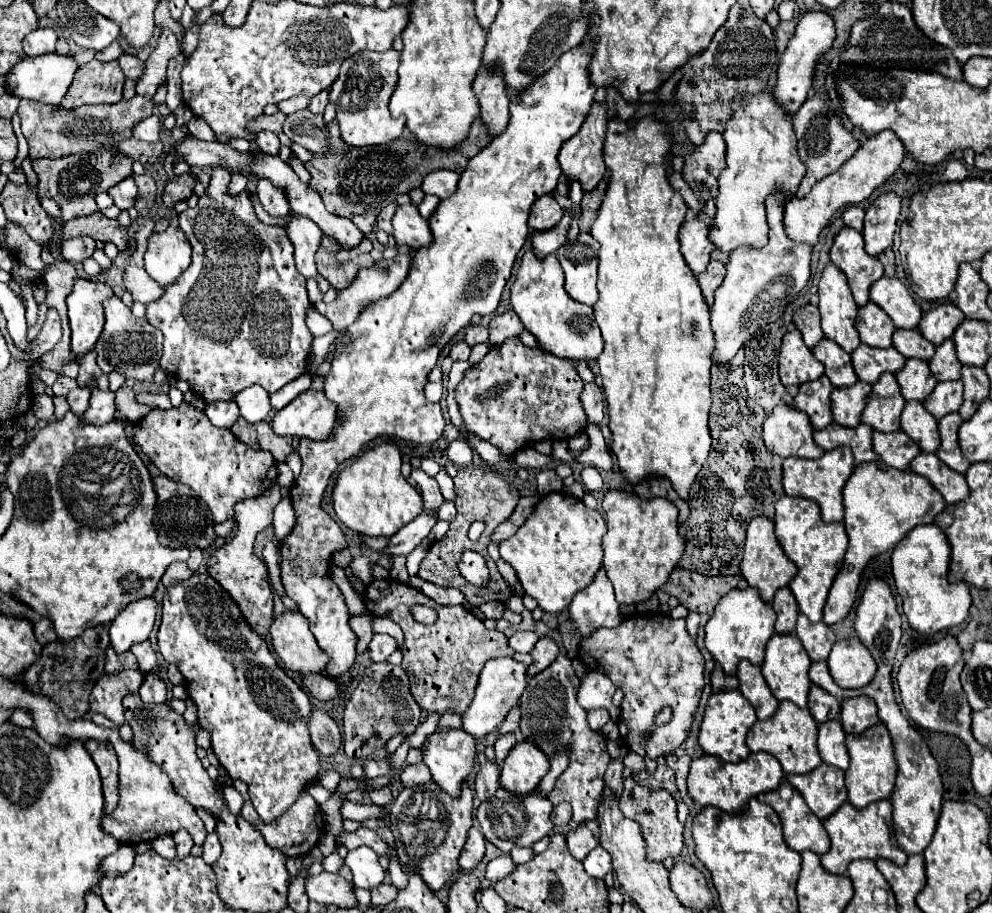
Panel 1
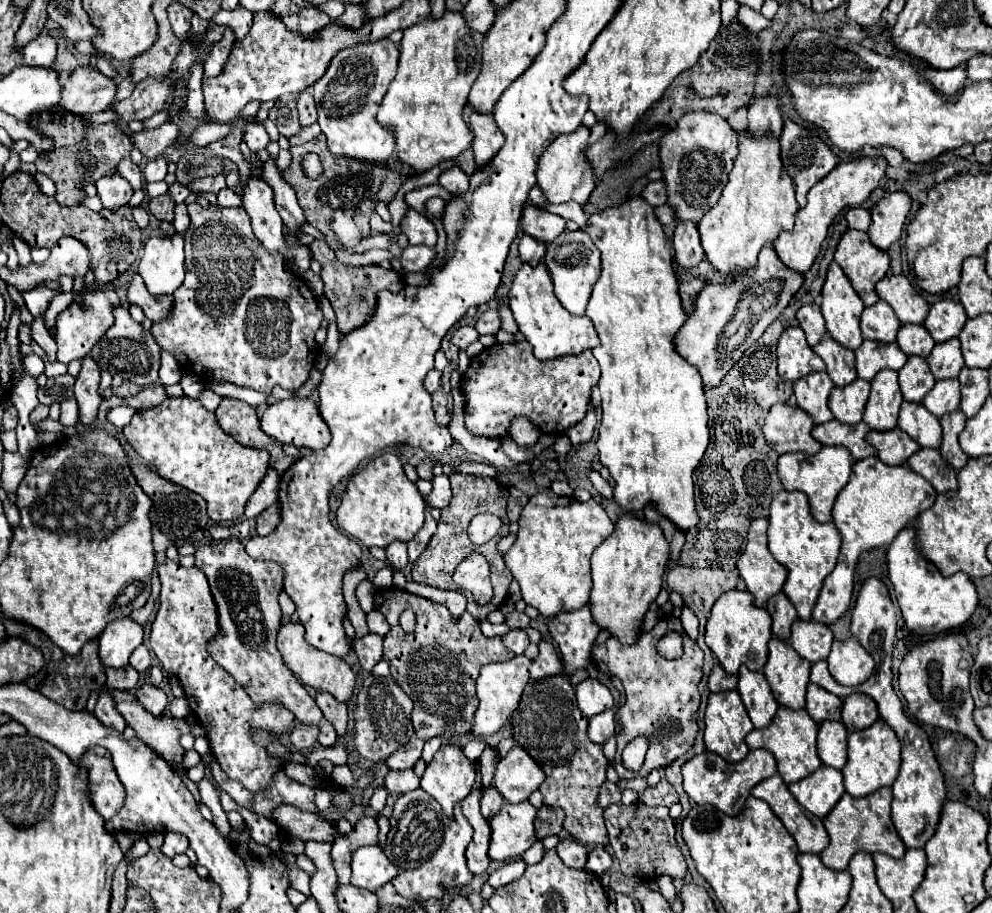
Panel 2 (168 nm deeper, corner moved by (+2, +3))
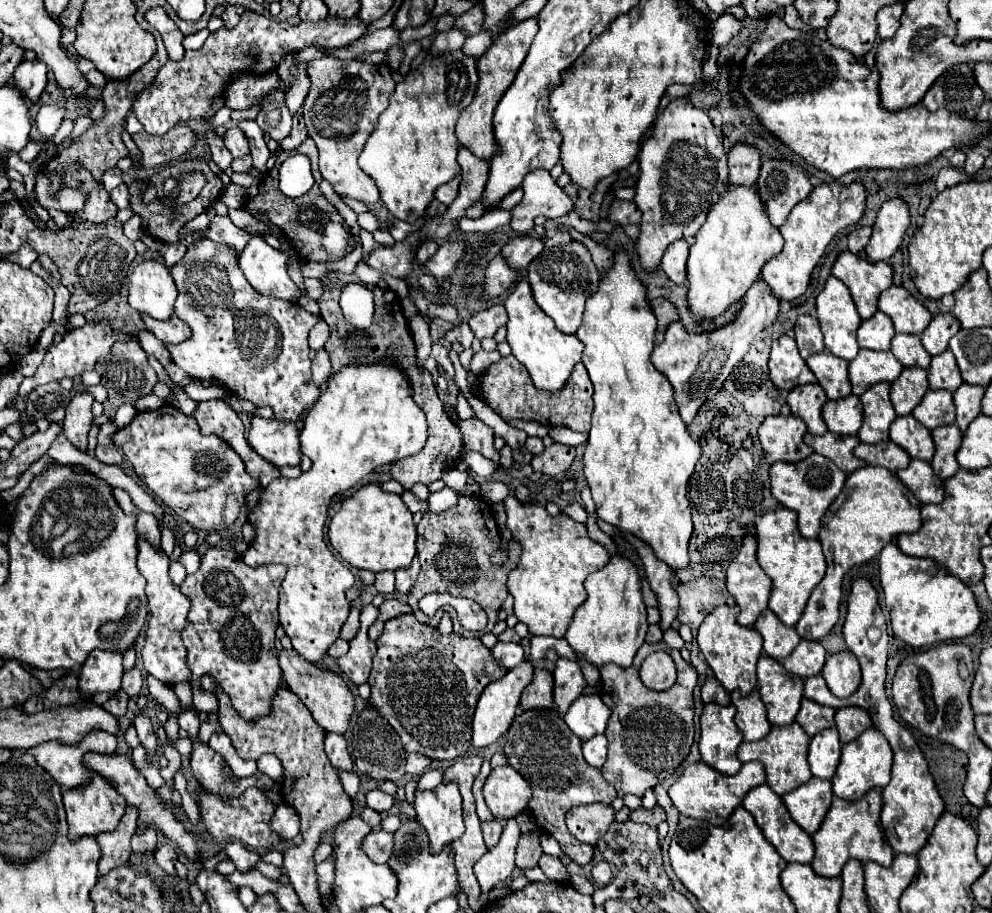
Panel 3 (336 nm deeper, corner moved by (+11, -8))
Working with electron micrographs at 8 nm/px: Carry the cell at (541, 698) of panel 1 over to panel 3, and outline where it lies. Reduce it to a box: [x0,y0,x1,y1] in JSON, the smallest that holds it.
[505,709,617,865]

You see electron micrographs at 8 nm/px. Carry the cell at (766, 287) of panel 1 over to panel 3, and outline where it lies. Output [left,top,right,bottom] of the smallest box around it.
[651,281,779,425]

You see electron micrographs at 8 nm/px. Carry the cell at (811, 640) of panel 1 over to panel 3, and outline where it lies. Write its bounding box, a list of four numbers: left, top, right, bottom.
[783,641,825,679]

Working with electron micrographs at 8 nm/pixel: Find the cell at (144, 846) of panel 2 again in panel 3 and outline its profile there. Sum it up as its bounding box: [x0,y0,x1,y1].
[155,844,178,875]

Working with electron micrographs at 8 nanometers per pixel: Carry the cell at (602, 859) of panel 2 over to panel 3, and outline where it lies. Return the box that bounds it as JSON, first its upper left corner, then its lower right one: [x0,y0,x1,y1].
[593,861,613,887]

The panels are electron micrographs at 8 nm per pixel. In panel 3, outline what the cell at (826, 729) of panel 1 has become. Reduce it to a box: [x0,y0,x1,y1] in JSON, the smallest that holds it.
[809,727,841,779]

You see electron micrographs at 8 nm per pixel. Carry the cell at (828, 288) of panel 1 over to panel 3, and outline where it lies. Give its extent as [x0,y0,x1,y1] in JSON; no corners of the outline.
[817,275,861,361]

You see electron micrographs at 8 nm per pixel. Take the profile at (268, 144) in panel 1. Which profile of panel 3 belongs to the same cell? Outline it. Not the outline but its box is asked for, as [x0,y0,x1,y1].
[223,127,249,157]

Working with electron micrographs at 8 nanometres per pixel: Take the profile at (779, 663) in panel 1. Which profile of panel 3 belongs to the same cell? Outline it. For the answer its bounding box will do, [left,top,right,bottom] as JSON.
[757,655,803,727]

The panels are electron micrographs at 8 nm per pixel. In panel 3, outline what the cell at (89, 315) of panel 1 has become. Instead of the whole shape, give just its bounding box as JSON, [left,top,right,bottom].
[15,323,119,412]

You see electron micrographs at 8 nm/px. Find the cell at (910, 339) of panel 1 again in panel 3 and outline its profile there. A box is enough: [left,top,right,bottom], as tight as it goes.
[891,335,931,369]

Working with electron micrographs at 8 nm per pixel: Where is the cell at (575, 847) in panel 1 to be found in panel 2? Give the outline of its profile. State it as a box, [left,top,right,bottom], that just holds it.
[556,836,588,868]

